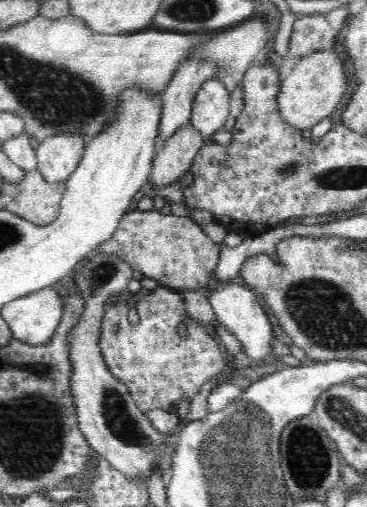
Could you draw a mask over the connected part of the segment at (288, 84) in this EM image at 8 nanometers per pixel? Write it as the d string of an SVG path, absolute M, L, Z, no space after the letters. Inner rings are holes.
M333 48L310 53L300 58L282 81L281 114L290 126L300 130L311 129L321 119L329 117L331 111L337 111L337 107L347 99L347 91L349 75L341 55L337 55Z

